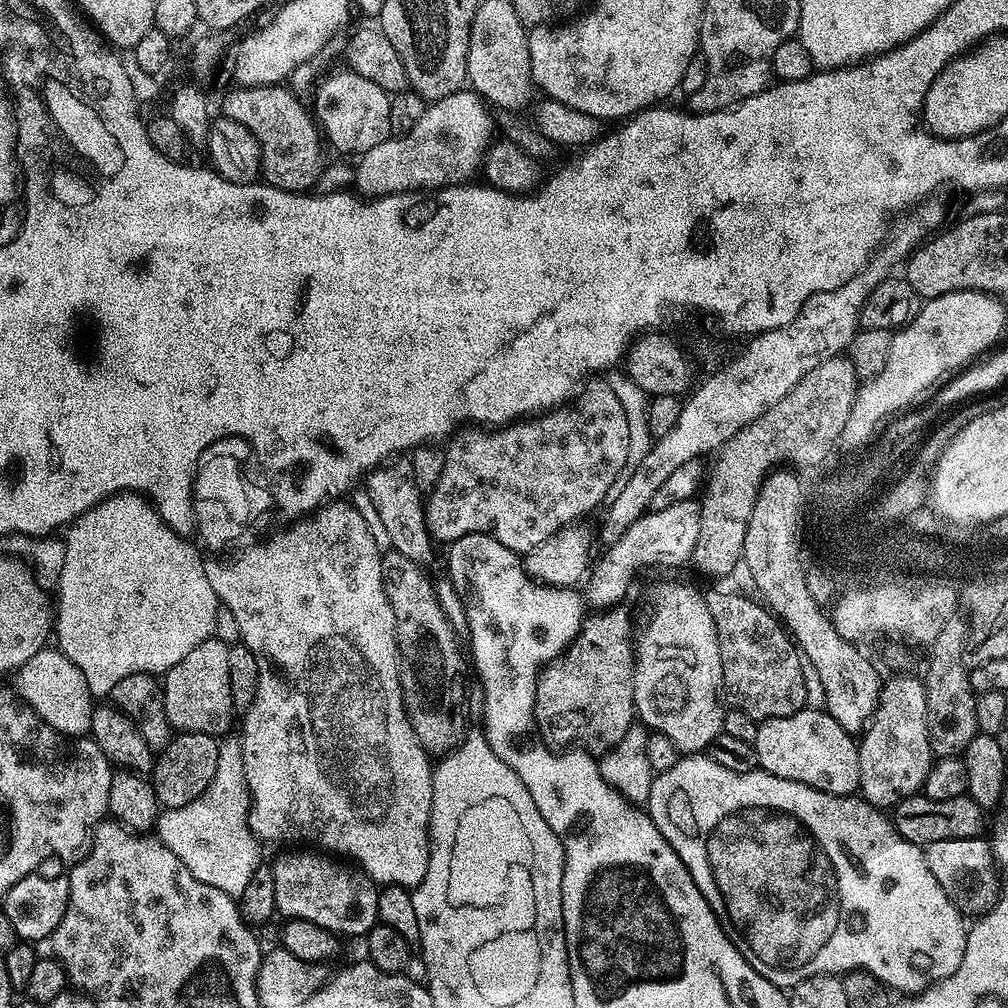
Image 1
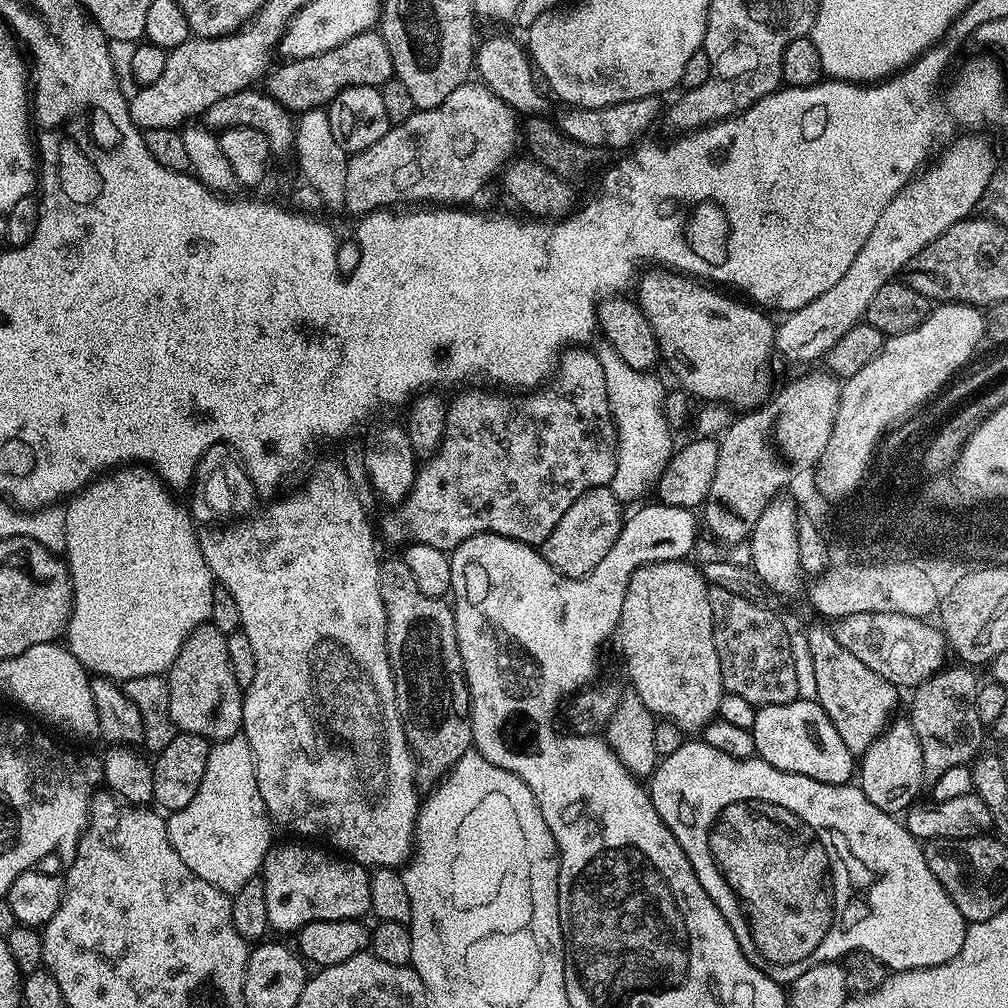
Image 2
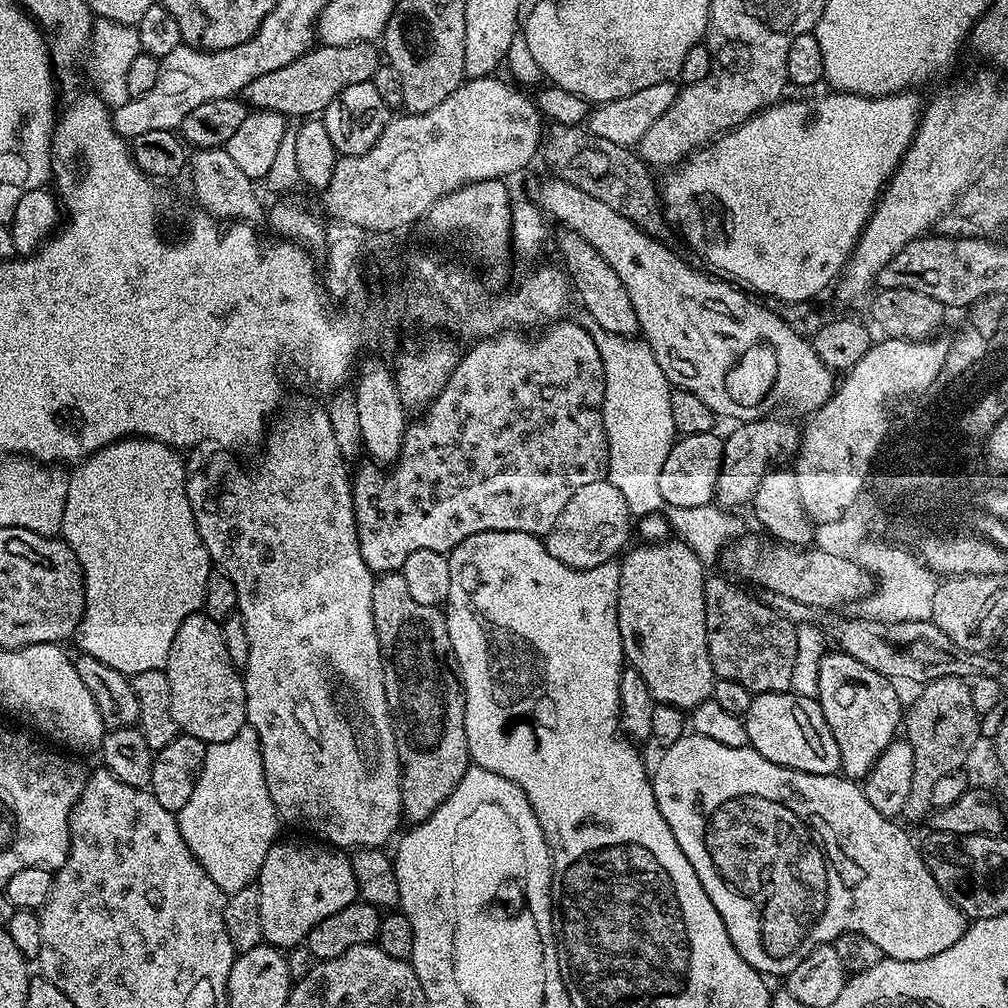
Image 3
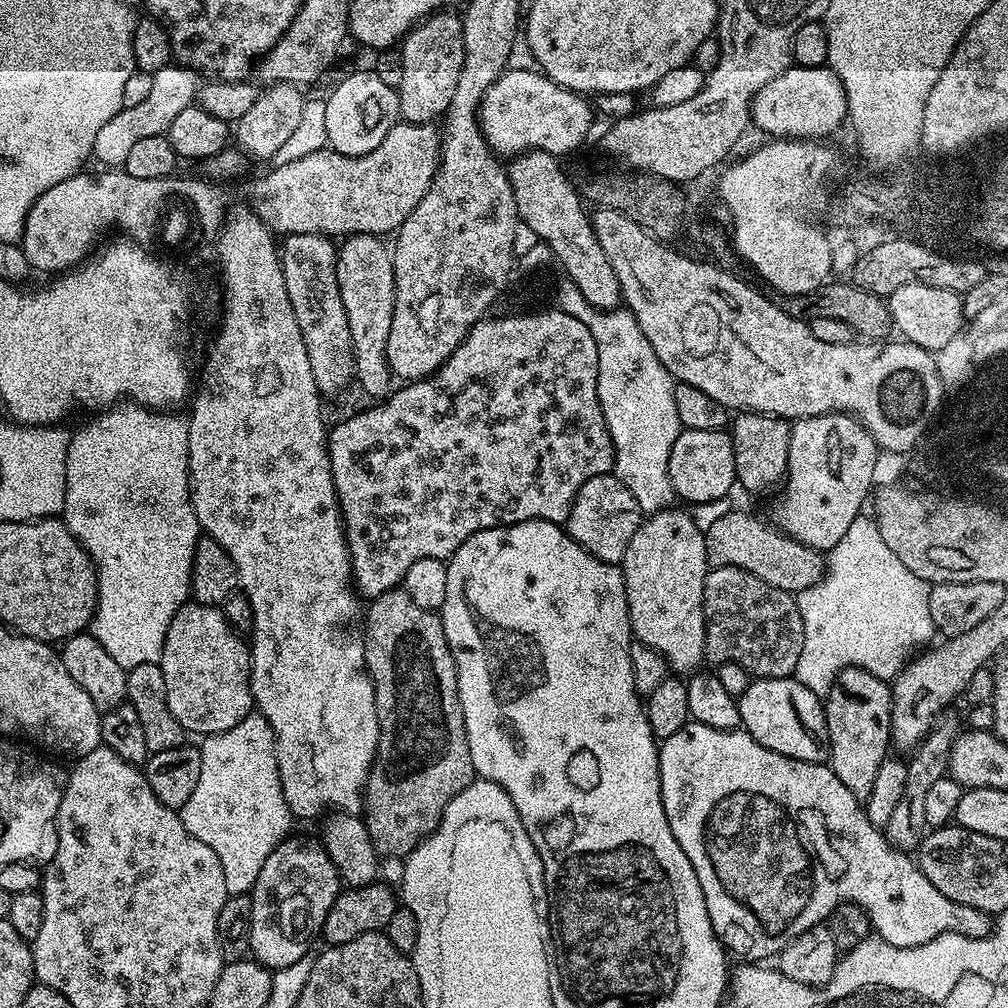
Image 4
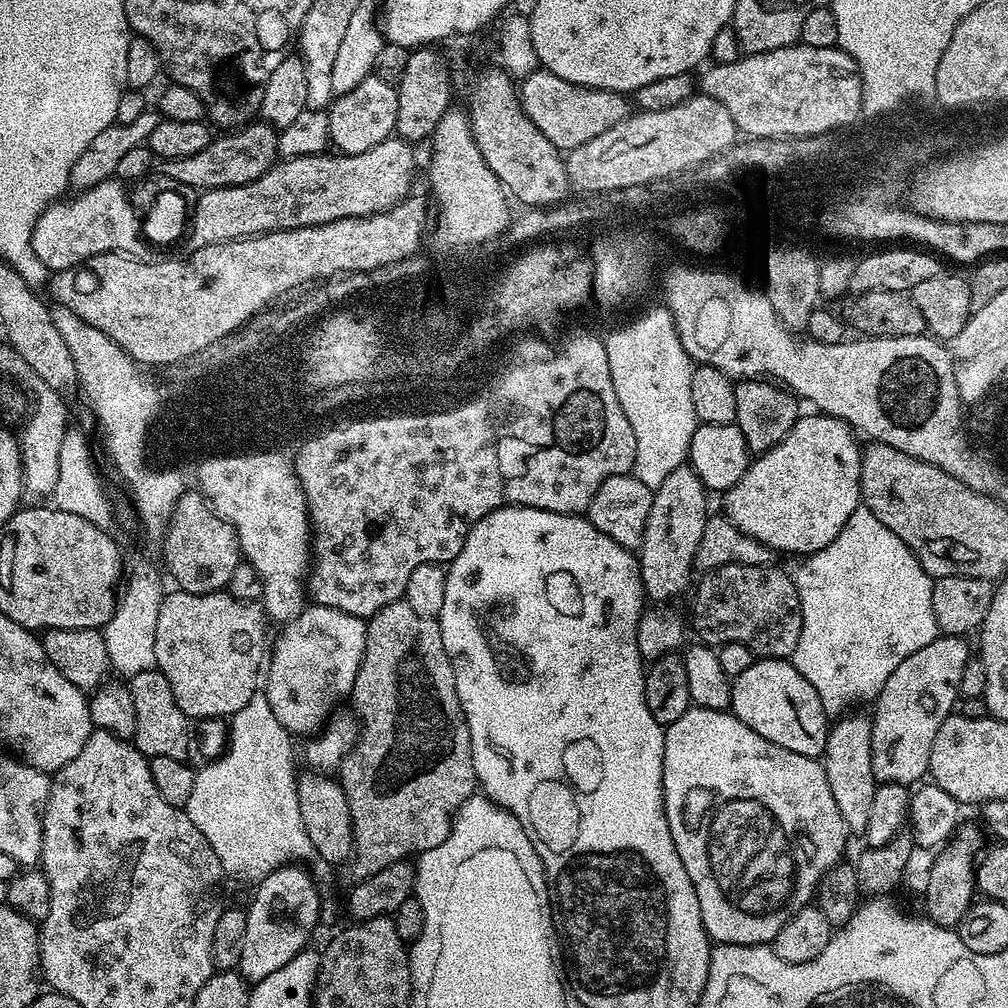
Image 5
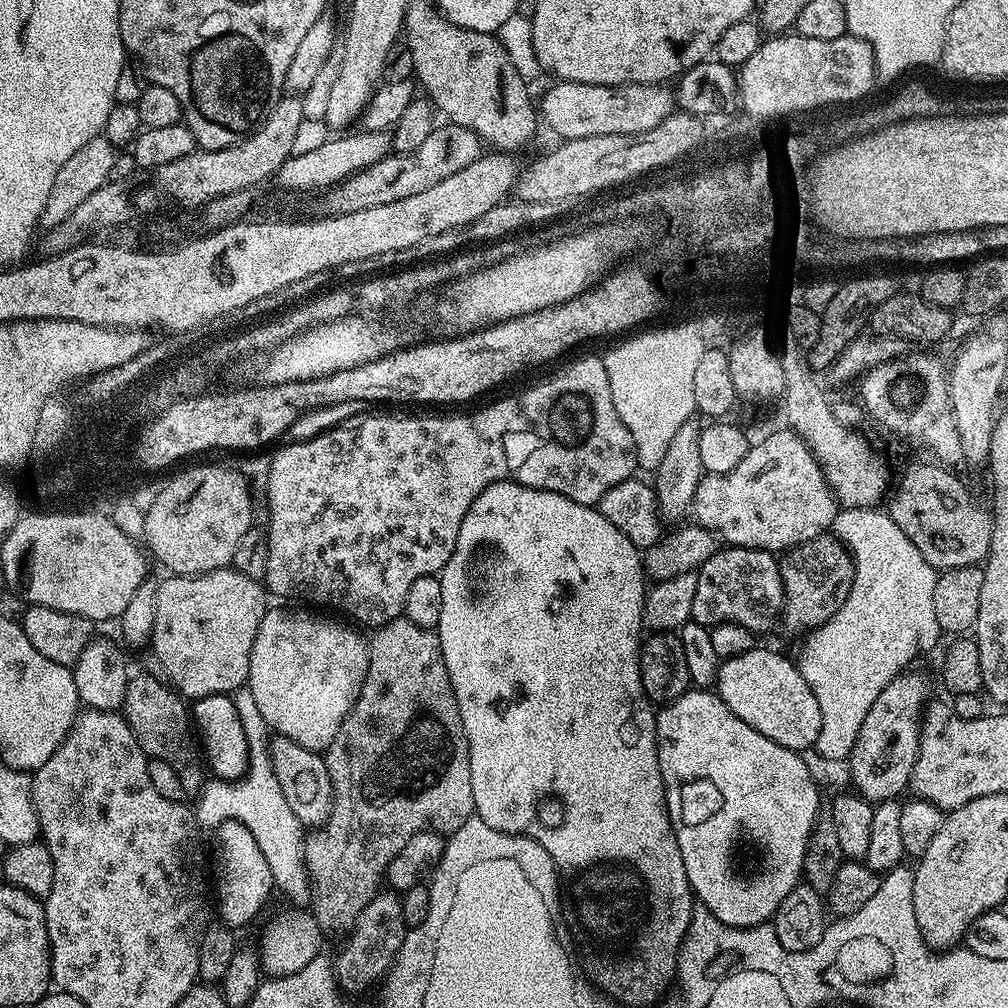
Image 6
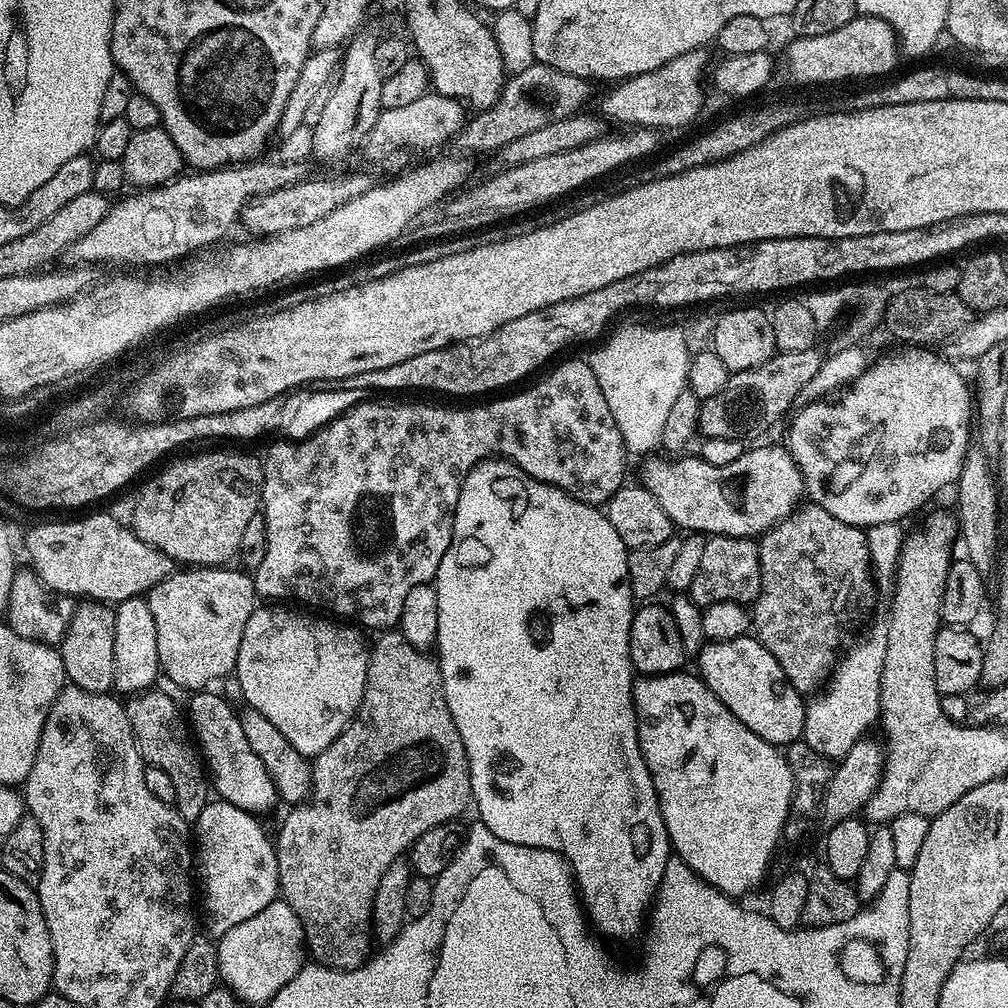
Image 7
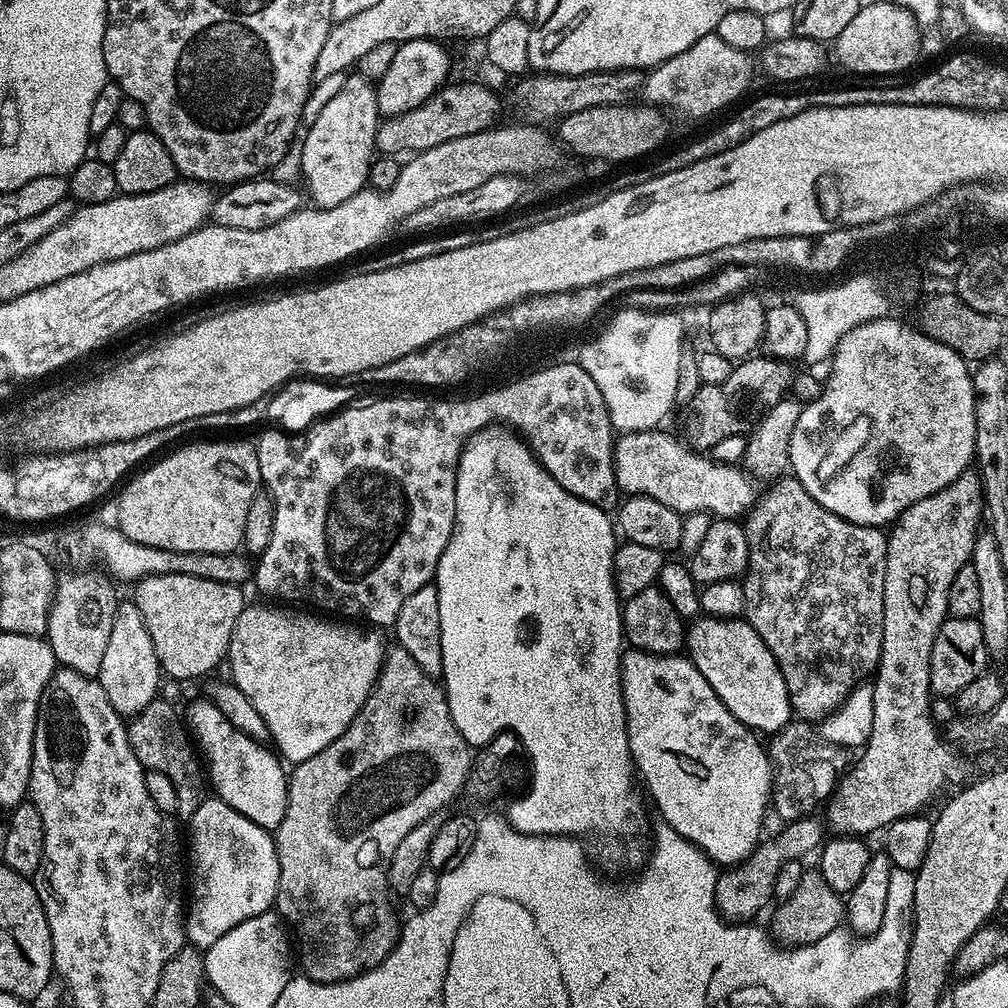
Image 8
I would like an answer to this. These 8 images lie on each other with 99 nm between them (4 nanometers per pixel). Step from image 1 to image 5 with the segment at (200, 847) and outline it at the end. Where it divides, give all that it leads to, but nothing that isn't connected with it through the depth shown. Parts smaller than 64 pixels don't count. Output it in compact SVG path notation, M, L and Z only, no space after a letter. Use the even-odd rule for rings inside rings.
M258 690L230 717L228 729L228 747L221 756L209 760L197 771L194 778L194 790L190 790L190 802L186 811L190 822L198 830L202 830L202 838L210 842L214 854L218 854L218 862L222 862L225 873L229 877L237 876L240 880L259 882L274 870L303 862L310 866L313 880L317 888L327 889L330 865L321 856L317 856L310 842L310 834L306 834L306 826L302 826L302 810L298 810L298 794L296 782L298 772L292 769L291 732L274 718L274 710L270 710L270 702L264 697L263 691Z

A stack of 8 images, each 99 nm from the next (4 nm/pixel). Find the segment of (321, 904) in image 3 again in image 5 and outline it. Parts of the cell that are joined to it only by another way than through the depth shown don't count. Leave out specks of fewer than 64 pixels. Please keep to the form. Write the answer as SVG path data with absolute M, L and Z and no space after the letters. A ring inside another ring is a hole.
M285 866L274 870L265 880L259 881L255 888L256 893L246 908L246 929L236 967L240 976L250 984L274 974L275 970L281 969L303 951L322 914L321 889L317 888L311 871L303 867Z

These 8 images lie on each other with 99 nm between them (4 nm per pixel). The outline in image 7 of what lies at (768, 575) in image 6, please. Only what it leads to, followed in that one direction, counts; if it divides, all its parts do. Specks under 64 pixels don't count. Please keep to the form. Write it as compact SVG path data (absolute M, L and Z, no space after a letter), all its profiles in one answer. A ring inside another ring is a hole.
M708 536L702 546L702 562L694 582L686 589L701 610L714 602L738 602L751 605L760 593L760 546L746 536Z

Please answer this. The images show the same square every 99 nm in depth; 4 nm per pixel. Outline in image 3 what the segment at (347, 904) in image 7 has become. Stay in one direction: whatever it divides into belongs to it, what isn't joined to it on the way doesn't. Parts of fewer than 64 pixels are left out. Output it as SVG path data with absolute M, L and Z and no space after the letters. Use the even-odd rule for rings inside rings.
M402 571L385 572L374 582L374 618L376 633L380 638L380 653L384 655L384 681L388 695L388 707L396 725L396 745L400 755L400 781L402 782L402 806L404 816L412 824L420 824L462 782L470 766L468 739L464 725L464 686L454 671L454 657L448 617L439 607L422 606L410 594Z

